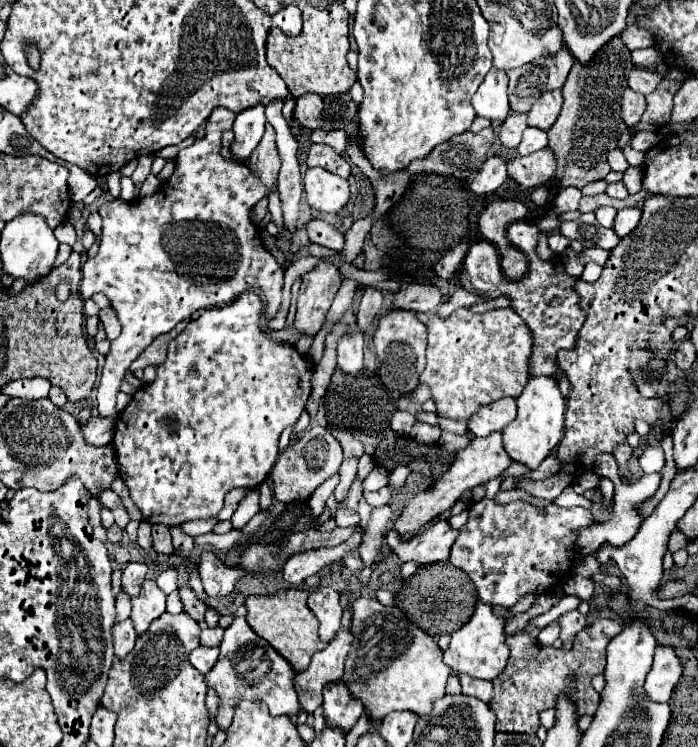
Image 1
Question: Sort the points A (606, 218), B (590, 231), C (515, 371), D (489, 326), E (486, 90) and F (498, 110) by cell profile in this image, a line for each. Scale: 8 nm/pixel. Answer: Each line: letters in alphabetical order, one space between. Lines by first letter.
A
B
C D
E F

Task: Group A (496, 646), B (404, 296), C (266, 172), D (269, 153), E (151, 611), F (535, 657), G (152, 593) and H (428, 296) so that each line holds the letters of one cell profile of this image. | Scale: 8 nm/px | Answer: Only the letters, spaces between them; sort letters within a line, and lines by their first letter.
A
B H
C D
E G
F

